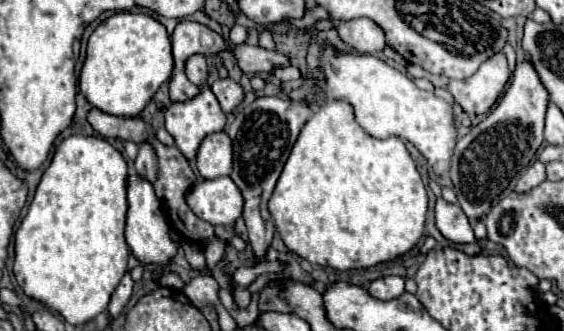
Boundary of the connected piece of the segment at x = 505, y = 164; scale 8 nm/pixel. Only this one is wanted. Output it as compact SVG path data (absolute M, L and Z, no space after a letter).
M524 60L516 66L512 84L502 96L500 104L478 126L458 140L452 154L450 178L454 182L458 204L470 220L486 216L492 202L502 190L508 188L510 180L534 158L536 150L542 146L548 102L548 90L544 90L532 62Z

